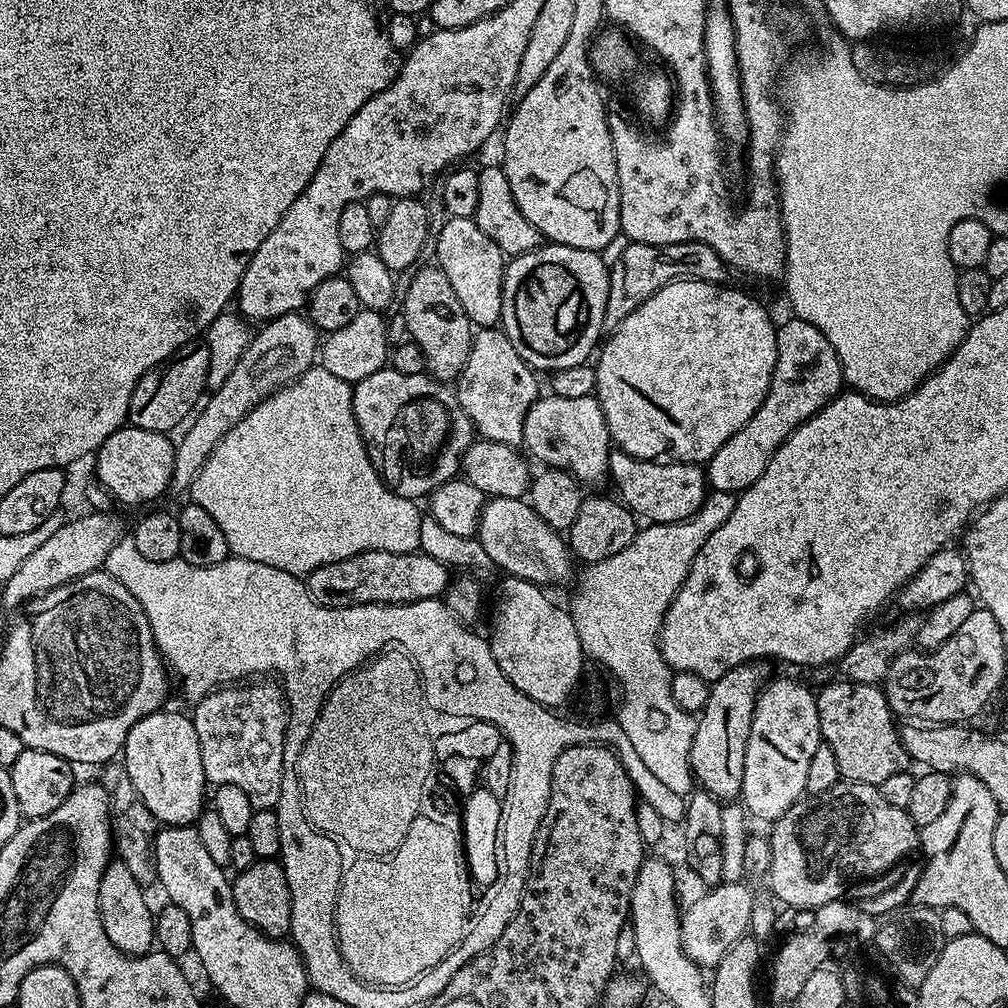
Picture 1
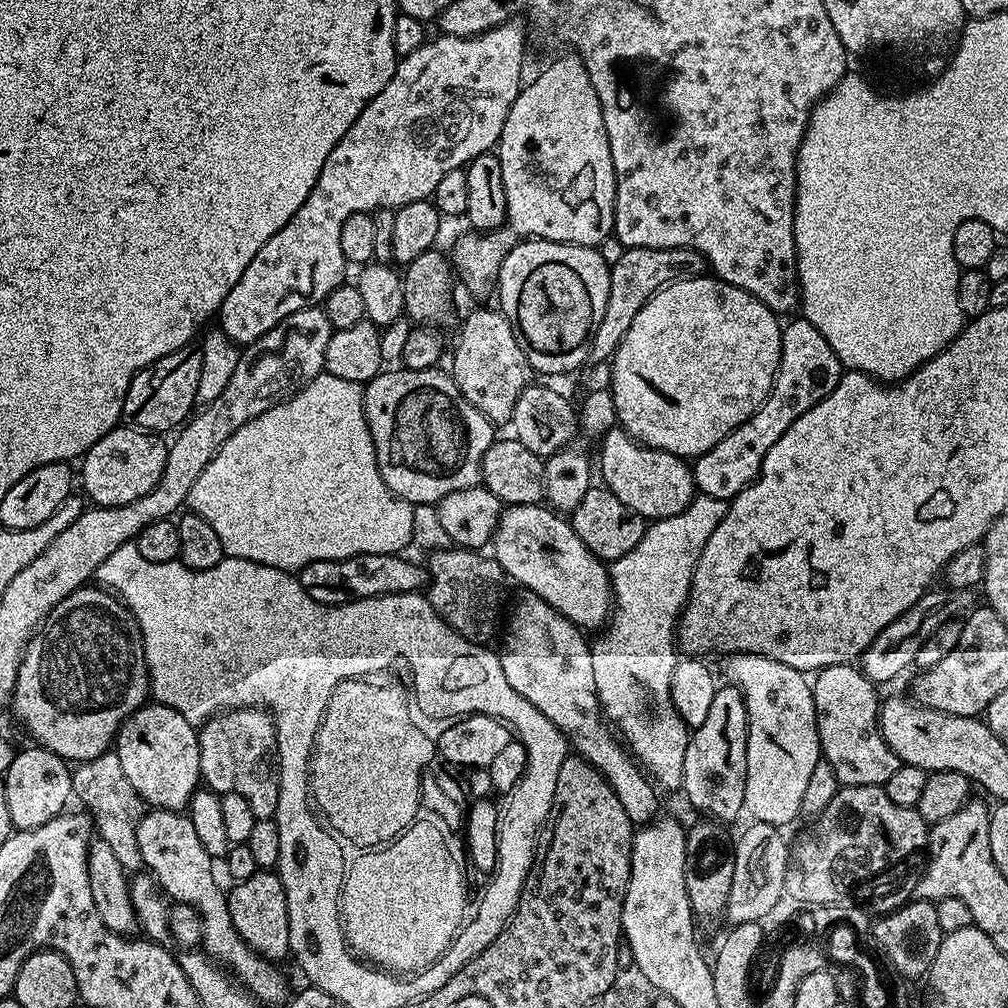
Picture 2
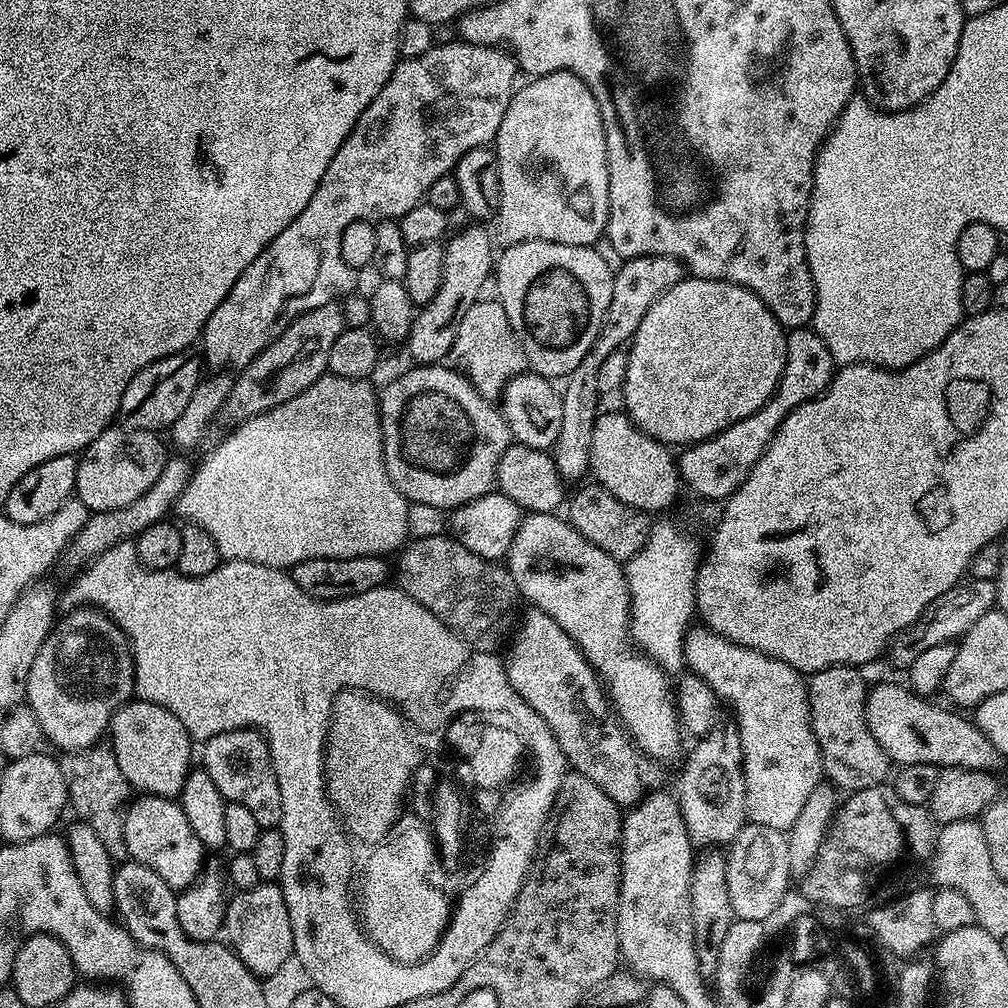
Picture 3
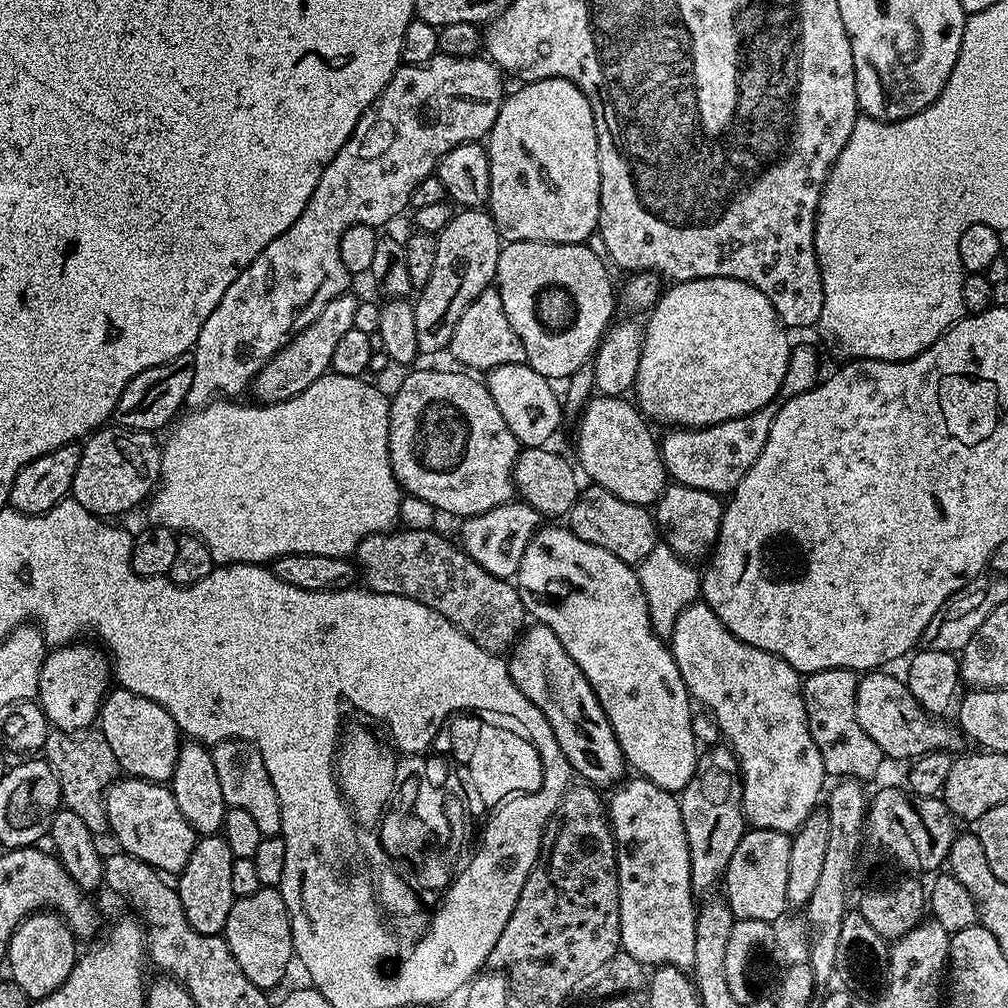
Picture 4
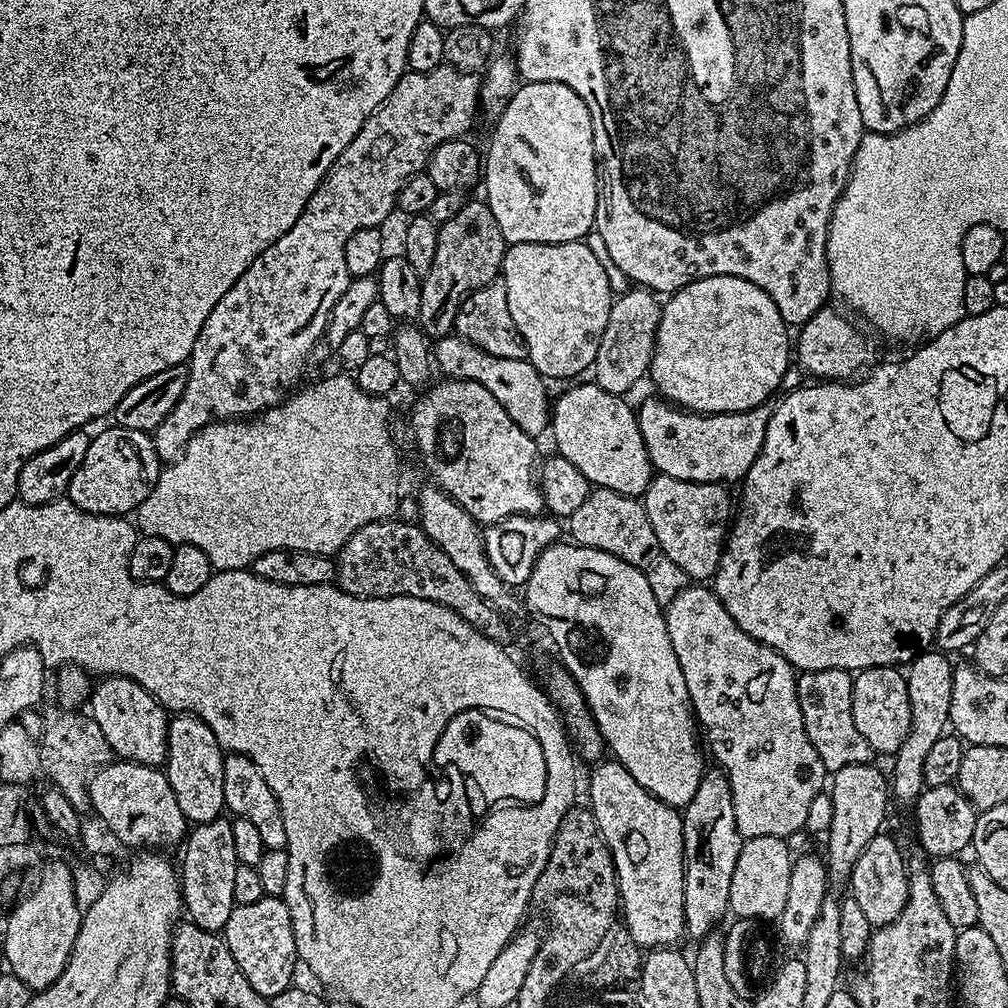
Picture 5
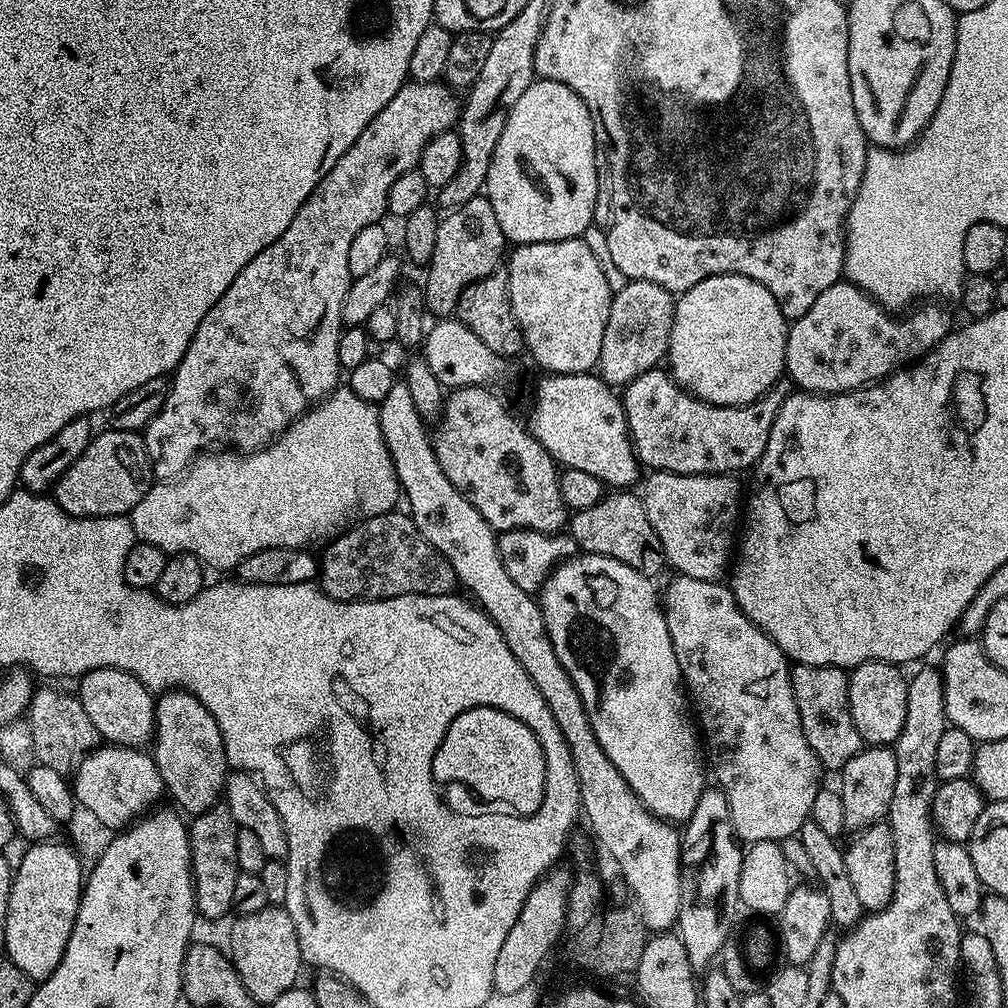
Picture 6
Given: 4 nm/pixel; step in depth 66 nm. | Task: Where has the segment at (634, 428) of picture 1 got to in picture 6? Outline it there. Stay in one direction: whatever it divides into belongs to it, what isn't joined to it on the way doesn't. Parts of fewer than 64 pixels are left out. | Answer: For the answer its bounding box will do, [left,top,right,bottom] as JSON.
[666,276,788,408]

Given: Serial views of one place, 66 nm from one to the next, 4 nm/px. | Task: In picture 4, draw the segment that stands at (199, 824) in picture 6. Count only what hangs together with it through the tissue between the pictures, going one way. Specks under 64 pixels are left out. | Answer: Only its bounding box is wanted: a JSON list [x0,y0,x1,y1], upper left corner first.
[176,835,235,936]

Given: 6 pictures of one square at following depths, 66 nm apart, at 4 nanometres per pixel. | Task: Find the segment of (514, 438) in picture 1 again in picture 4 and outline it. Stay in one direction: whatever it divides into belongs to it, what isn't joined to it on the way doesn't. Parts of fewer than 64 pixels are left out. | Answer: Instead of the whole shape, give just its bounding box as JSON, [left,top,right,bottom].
[447,286,526,370]

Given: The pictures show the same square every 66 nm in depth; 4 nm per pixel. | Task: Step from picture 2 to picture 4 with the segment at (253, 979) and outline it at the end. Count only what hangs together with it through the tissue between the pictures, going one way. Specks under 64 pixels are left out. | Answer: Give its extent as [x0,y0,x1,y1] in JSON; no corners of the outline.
[104,778,198,874]

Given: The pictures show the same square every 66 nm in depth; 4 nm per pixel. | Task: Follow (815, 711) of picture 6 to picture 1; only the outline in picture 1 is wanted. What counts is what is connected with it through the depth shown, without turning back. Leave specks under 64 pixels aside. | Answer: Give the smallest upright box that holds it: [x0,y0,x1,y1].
[815,678,910,786]

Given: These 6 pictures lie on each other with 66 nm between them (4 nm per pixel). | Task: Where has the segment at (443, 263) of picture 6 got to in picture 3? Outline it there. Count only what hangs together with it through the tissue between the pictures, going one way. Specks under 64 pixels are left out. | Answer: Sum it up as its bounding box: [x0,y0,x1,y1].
[406,226,494,365]

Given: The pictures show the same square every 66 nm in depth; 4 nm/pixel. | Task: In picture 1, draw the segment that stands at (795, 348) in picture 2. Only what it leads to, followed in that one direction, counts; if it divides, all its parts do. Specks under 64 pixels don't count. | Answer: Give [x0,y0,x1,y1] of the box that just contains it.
[706,318,842,493]

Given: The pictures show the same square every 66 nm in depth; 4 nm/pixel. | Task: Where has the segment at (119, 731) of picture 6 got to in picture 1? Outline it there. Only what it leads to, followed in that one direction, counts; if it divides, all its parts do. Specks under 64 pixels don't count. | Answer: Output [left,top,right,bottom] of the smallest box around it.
[122,710,206,826]

